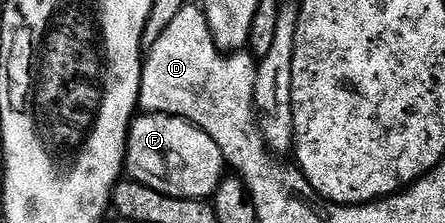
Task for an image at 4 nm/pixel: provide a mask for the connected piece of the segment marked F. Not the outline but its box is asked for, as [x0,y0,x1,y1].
[123,112,227,202]

